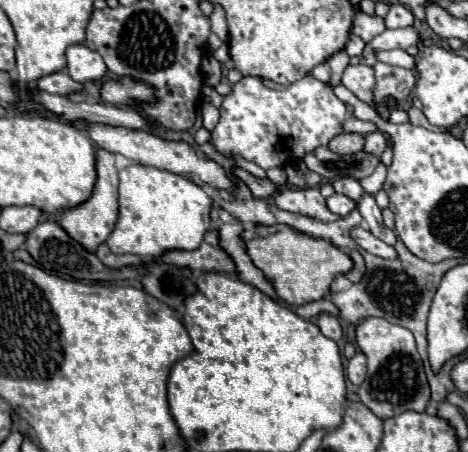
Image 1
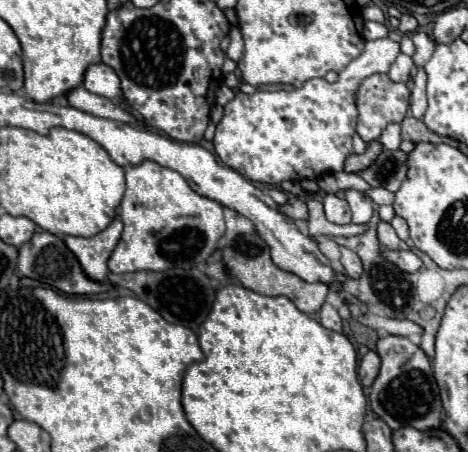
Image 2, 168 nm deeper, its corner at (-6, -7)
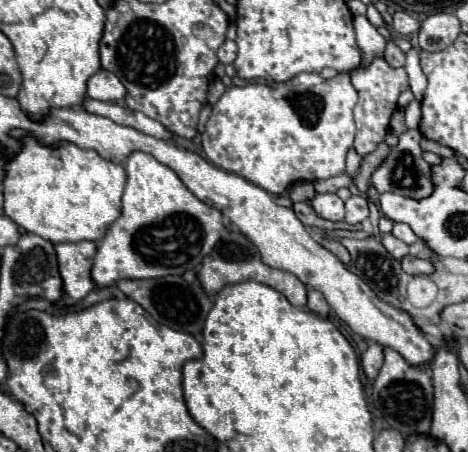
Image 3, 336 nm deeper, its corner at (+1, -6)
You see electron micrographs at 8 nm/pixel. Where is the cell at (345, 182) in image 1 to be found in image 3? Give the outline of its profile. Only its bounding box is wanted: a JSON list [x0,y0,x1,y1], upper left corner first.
[345,194,369,224]

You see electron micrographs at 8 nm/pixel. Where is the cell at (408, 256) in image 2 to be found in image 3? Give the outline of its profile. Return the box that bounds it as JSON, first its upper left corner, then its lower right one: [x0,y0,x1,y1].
[401,256,433,274]

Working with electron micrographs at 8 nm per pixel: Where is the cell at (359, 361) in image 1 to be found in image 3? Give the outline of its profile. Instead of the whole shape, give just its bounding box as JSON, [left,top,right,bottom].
[361,344,383,380]

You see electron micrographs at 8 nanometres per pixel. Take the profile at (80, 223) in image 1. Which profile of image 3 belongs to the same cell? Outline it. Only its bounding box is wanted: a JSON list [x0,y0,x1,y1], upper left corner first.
[55,242,97,304]

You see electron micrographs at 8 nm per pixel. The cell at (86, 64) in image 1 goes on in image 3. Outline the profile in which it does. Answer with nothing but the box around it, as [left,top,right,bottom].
[87,70,127,102]

